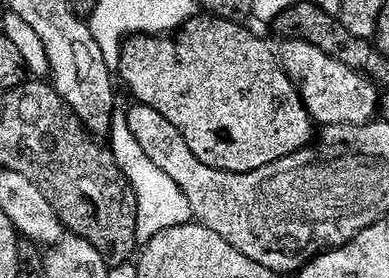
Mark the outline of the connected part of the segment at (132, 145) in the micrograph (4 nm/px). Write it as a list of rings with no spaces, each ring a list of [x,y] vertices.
[[[124,104],[117,105],[110,130],[110,136],[112,136],[110,149],[118,160],[119,167],[123,169],[123,174],[127,176],[132,191],[135,192],[136,207],[138,208],[136,243],[143,246],[166,228],[187,226],[194,220],[194,216],[190,209],[190,202],[183,190],[146,155],[146,150],[138,141],[137,131],[133,124],[131,126],[127,114],[128,110]]]

